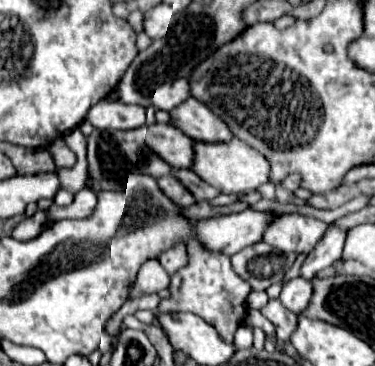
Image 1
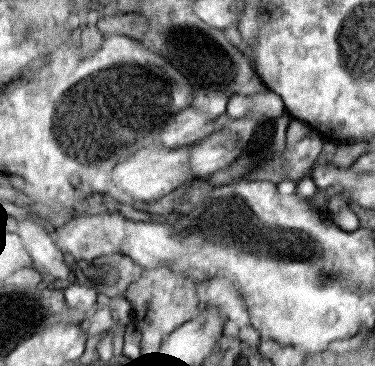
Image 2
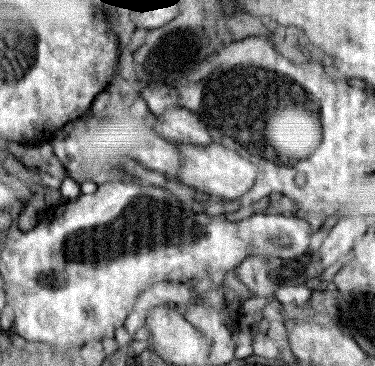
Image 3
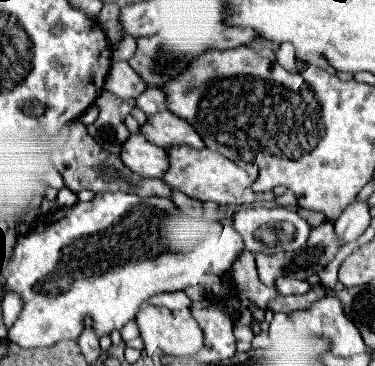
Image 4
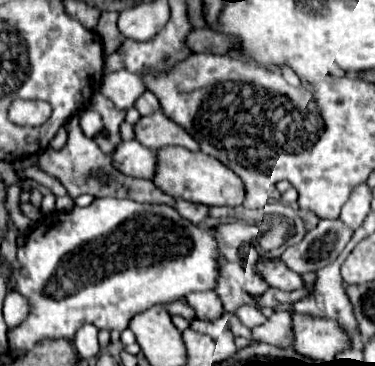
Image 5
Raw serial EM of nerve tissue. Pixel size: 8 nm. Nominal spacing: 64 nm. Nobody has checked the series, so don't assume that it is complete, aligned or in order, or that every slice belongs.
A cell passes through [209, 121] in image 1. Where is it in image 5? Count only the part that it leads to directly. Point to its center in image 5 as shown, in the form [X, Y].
[155, 132]

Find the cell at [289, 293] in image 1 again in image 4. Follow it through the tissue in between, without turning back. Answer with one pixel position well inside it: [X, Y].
[287, 286]

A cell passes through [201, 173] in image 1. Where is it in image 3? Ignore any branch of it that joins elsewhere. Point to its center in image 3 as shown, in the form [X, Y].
[225, 174]

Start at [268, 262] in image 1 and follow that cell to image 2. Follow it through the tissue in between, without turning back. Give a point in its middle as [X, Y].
[109, 275]

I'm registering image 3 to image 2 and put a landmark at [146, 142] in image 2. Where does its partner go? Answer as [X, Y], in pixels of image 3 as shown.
[228, 142]

